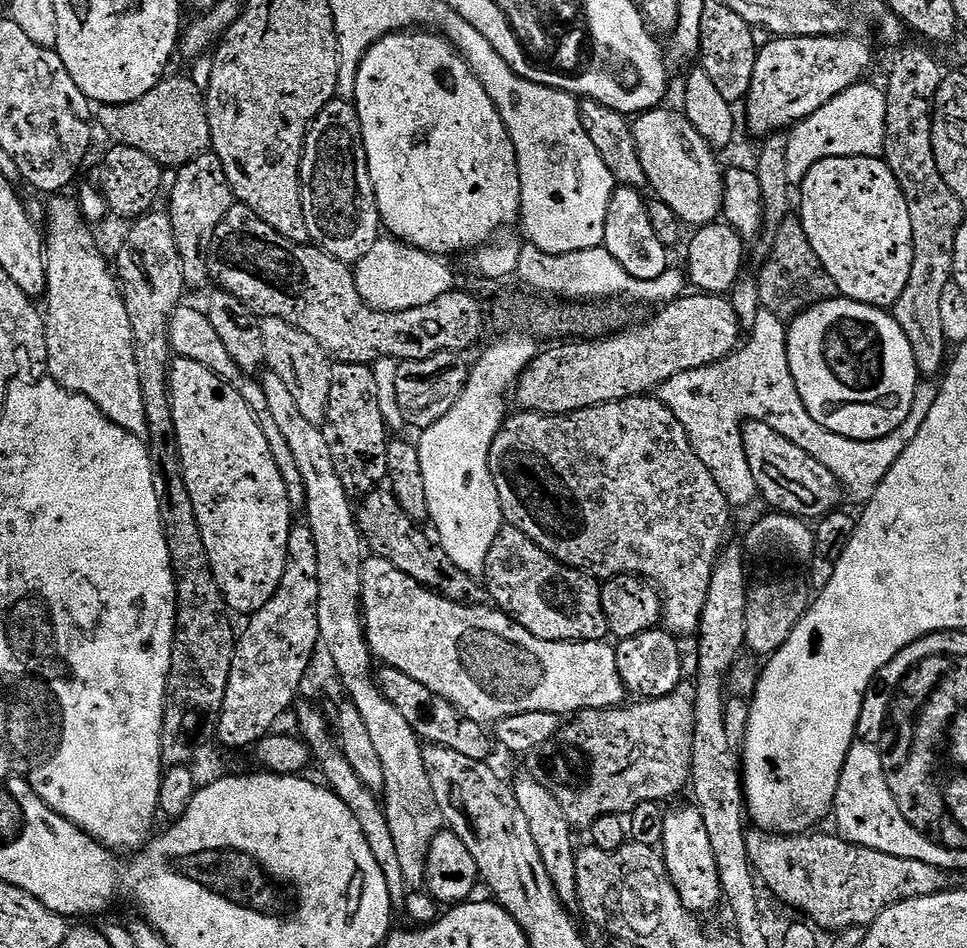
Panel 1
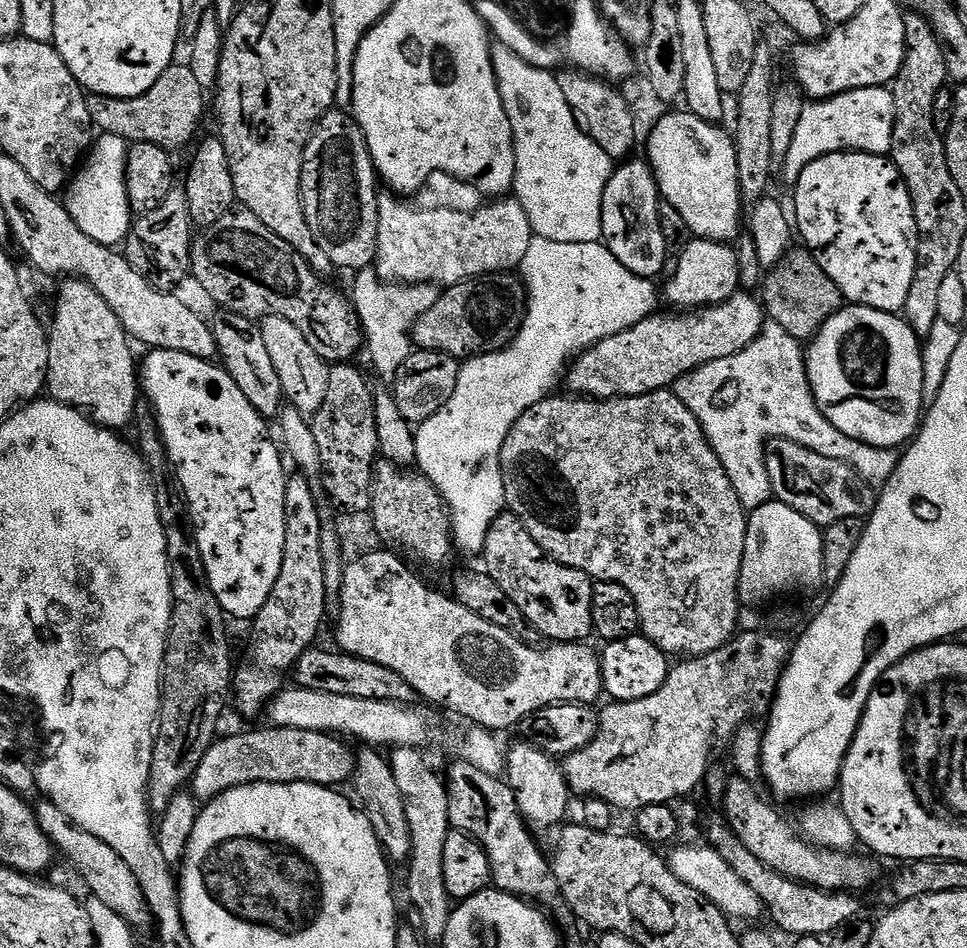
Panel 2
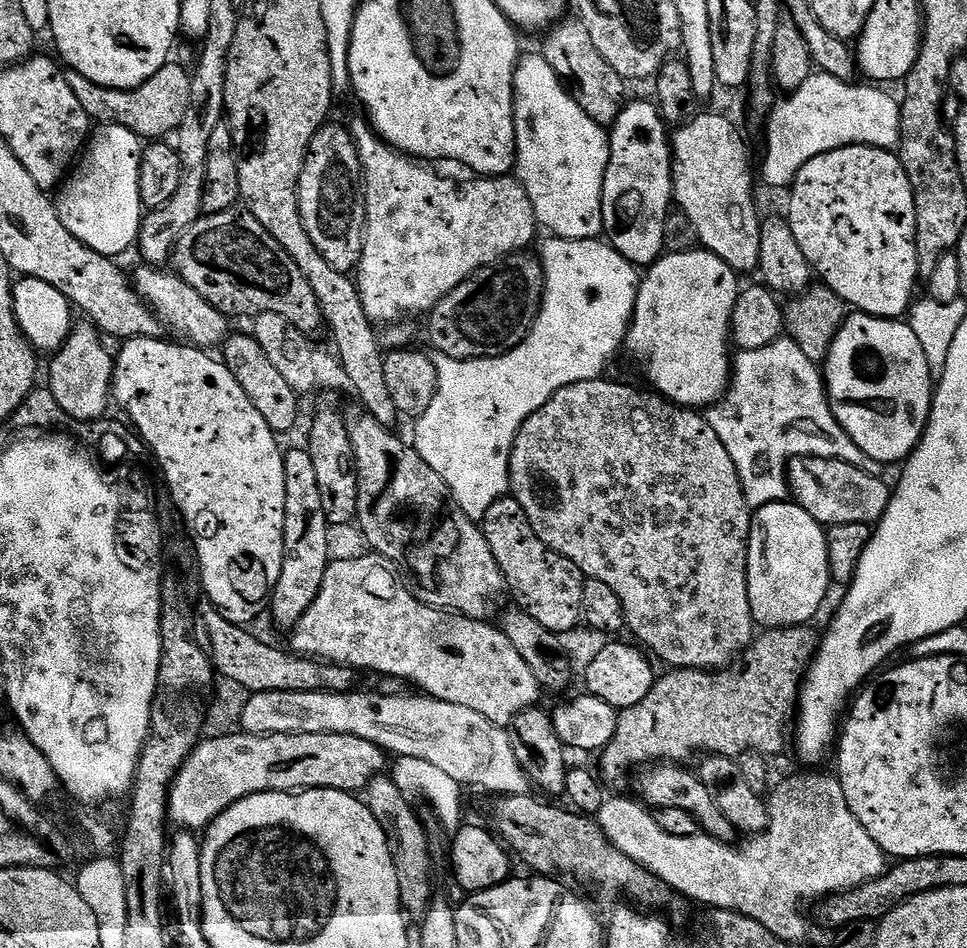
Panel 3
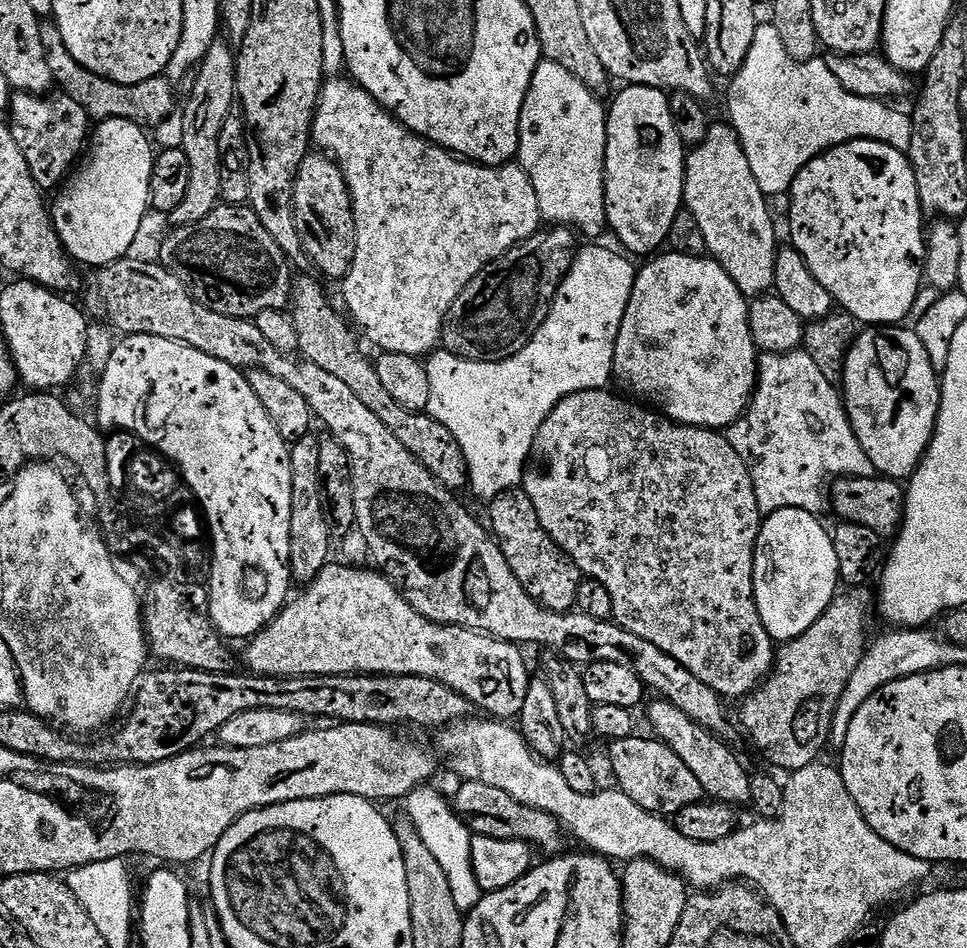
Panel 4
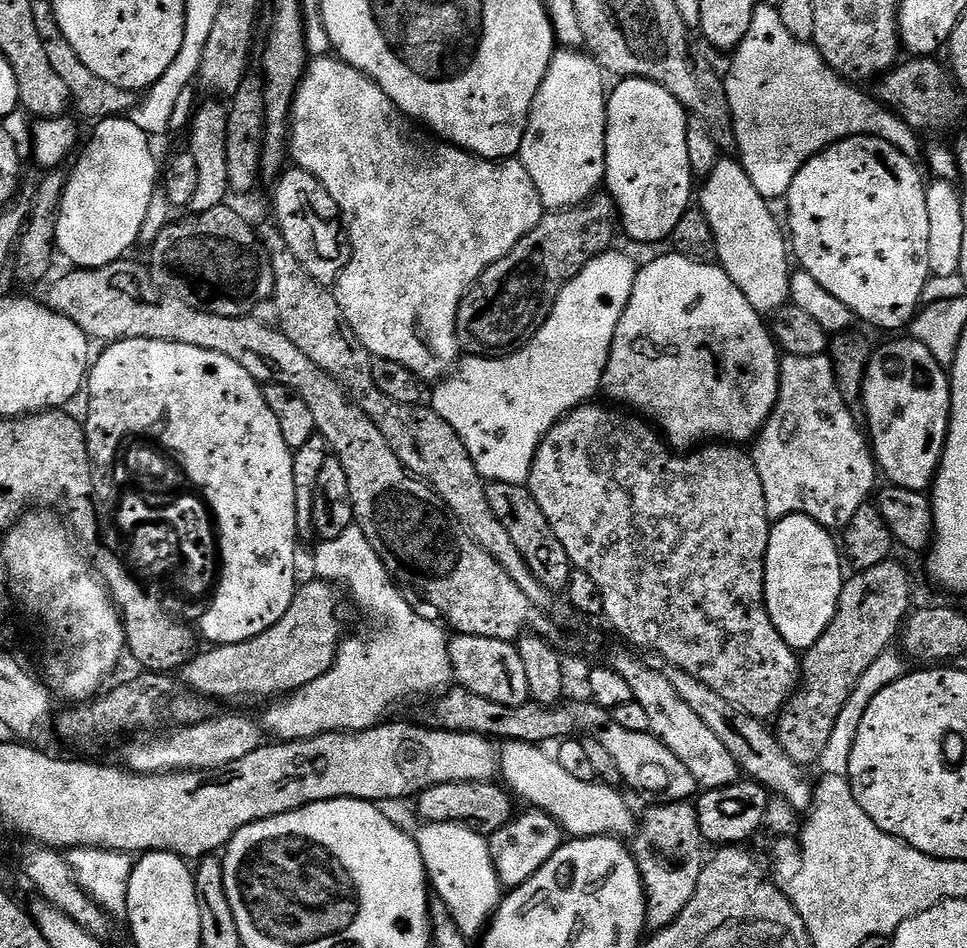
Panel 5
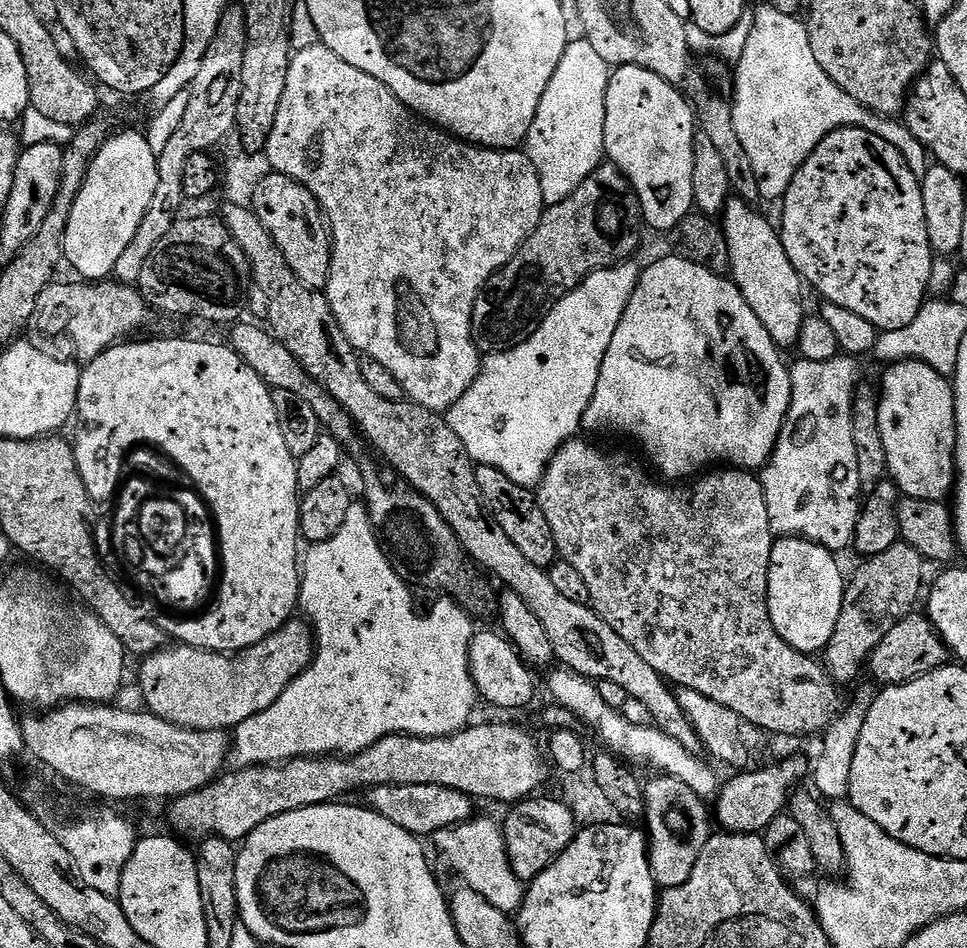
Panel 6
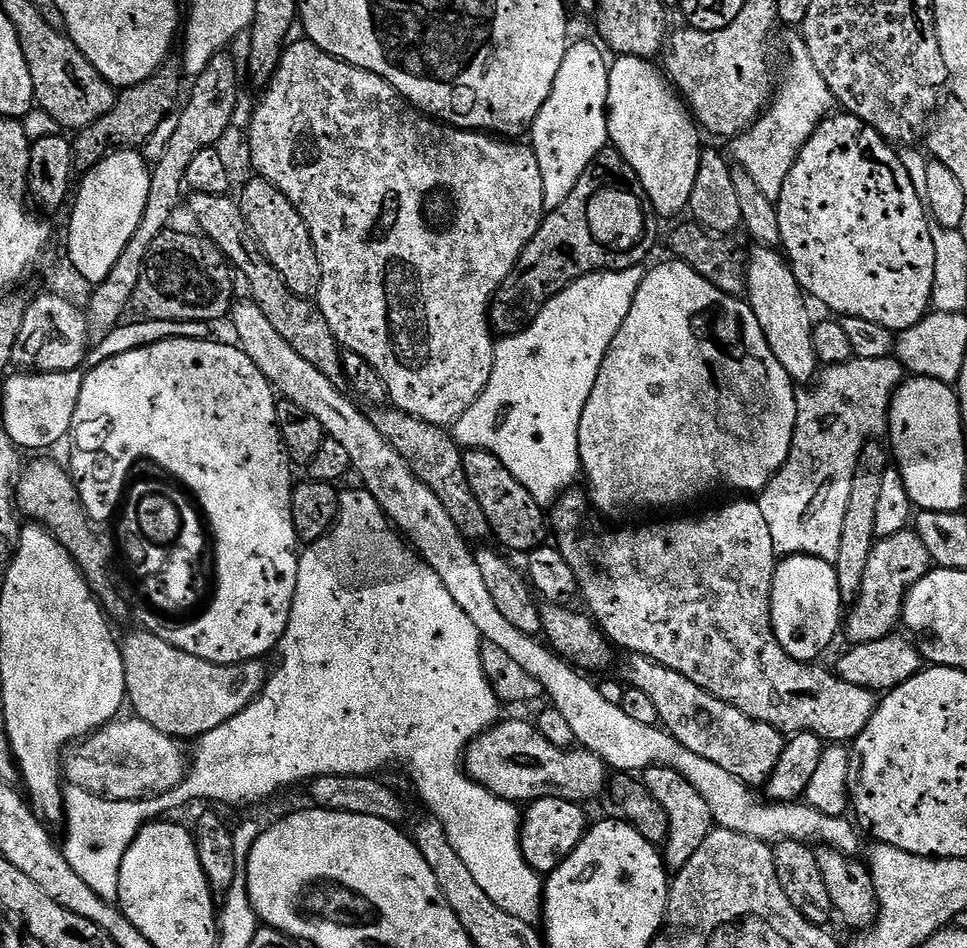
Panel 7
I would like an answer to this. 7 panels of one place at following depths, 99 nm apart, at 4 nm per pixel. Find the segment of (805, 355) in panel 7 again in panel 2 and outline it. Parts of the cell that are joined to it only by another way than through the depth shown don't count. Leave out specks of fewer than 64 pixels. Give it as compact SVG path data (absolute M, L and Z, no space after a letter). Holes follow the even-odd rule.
M676 110L665 111L668 113L653 126L646 153L663 203L682 214L693 237L735 241L742 228L742 207L733 133L687 110L672 111Z

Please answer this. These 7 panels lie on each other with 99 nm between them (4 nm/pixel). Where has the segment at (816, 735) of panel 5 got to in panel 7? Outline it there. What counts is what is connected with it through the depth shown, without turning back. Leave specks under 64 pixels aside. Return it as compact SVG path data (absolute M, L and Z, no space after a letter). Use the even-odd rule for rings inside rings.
M915 530L890 534L890 538L877 539L872 547L870 562L866 564L866 578L862 580L862 590L851 605L852 613L846 616L846 632L852 644L874 642L886 638L897 631L904 615L904 600L908 592L934 565L930 550L926 550L922 538Z

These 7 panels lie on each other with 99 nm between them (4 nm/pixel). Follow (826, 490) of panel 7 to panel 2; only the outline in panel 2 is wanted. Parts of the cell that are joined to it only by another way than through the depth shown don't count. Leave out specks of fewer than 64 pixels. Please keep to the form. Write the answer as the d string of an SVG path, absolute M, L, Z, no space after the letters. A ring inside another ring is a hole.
M765 323L762 334L746 346L738 354L730 358L718 358L714 362L704 364L692 372L686 373L676 381L676 396L698 418L714 454L718 454L718 462L722 462L722 470L726 470L726 478L730 478L730 486L734 486L734 494L738 494L738 502L742 502L744 511L751 513L758 506L773 499L772 487L764 465L764 446L769 440L793 440L826 458L834 458L846 466L850 466L865 482L873 486L883 486L894 474L901 453L895 448L875 448L866 442L858 442L854 438L846 438L842 430L838 430L820 412L812 387L808 384L808 371L804 365L805 349L801 341L795 340L782 326Z

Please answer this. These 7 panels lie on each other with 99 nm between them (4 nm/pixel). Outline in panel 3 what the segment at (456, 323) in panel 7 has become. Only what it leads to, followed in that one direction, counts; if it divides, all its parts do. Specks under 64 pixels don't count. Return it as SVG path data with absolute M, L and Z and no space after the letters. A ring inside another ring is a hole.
M367 119L354 121L350 124L350 131L358 146L358 158L364 171L366 206L364 249L354 279L360 290L362 306L373 325L395 325L401 318L408 318L411 312L431 313L437 302L453 292L462 281L489 264L527 249L528 243L538 233L534 206L530 206L530 194L526 194L515 175L472 178L469 184L455 184L431 172L427 163L405 156L389 146Z

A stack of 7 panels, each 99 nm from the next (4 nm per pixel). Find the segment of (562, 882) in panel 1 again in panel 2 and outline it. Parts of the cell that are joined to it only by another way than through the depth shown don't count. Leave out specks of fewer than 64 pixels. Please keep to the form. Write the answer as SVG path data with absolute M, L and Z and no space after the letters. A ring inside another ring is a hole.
M516 742L512 749L509 747L506 752L506 782L512 788L518 810L524 816L524 823L533 833L551 833L565 823L570 789L564 780L561 765L547 752L523 742Z

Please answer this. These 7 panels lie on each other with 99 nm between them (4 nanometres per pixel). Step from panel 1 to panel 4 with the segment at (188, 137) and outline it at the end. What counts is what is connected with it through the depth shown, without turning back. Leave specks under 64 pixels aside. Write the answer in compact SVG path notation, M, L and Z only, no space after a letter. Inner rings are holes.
M46 20L41 23L39 34L42 39L42 50L46 55L46 66L49 67L53 83L64 94L77 102L86 110L89 119L99 122L122 118L124 121L134 122L143 128L155 128L162 121L167 120L173 112L172 98L173 83L163 75L146 79L134 84L116 83L112 79L102 78L93 71L74 60L62 39L62 32L58 30L55 21Z

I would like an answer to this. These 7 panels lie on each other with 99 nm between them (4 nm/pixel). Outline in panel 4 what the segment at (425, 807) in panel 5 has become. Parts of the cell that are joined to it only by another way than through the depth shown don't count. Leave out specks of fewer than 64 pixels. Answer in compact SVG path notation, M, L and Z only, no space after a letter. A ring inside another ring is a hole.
M466 780L459 786L461 788L457 790L456 797L451 797L450 803L452 811L468 827L469 832L478 836L485 836L486 838L521 840L531 844L533 849L540 851L541 848L542 851L548 852L544 854L556 854L561 851L560 832L562 833L562 825L559 820L556 820L550 814L546 814L546 810L538 810L534 806L526 806L522 802L510 798L510 794L506 794L506 790L497 790L495 786L486 786L486 782Z

